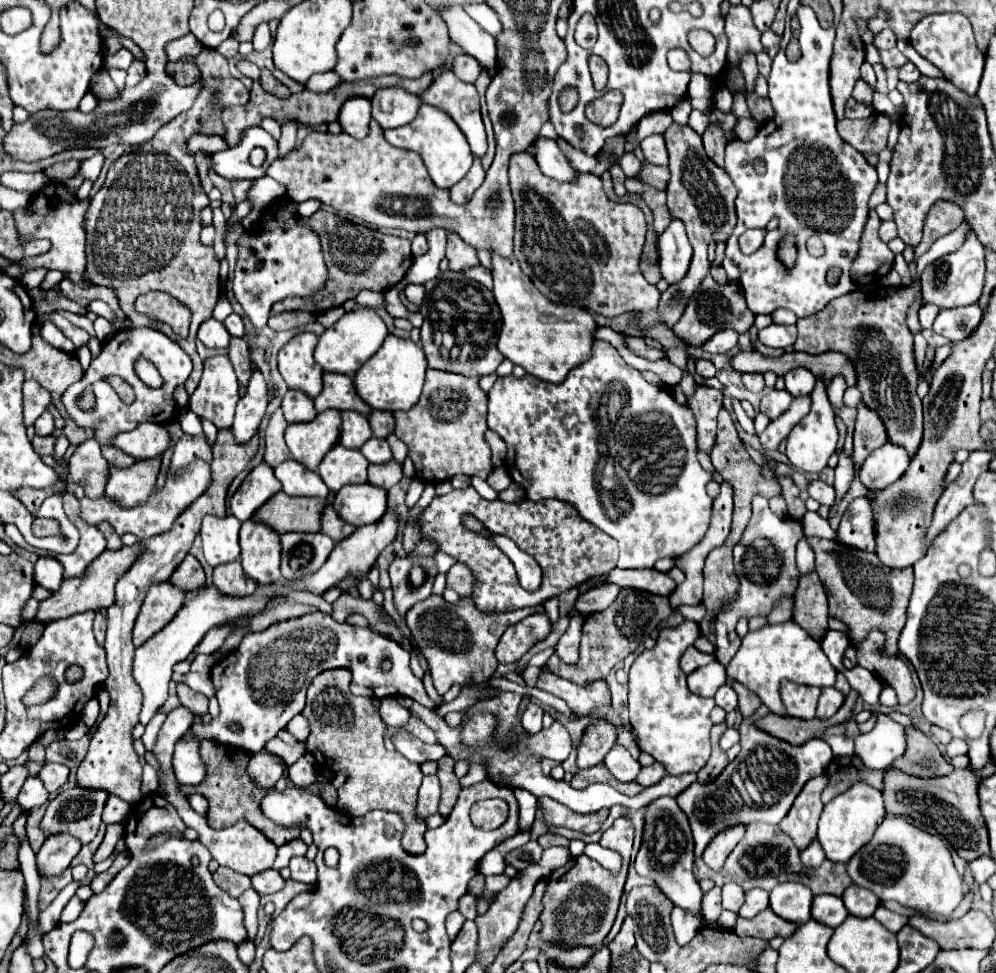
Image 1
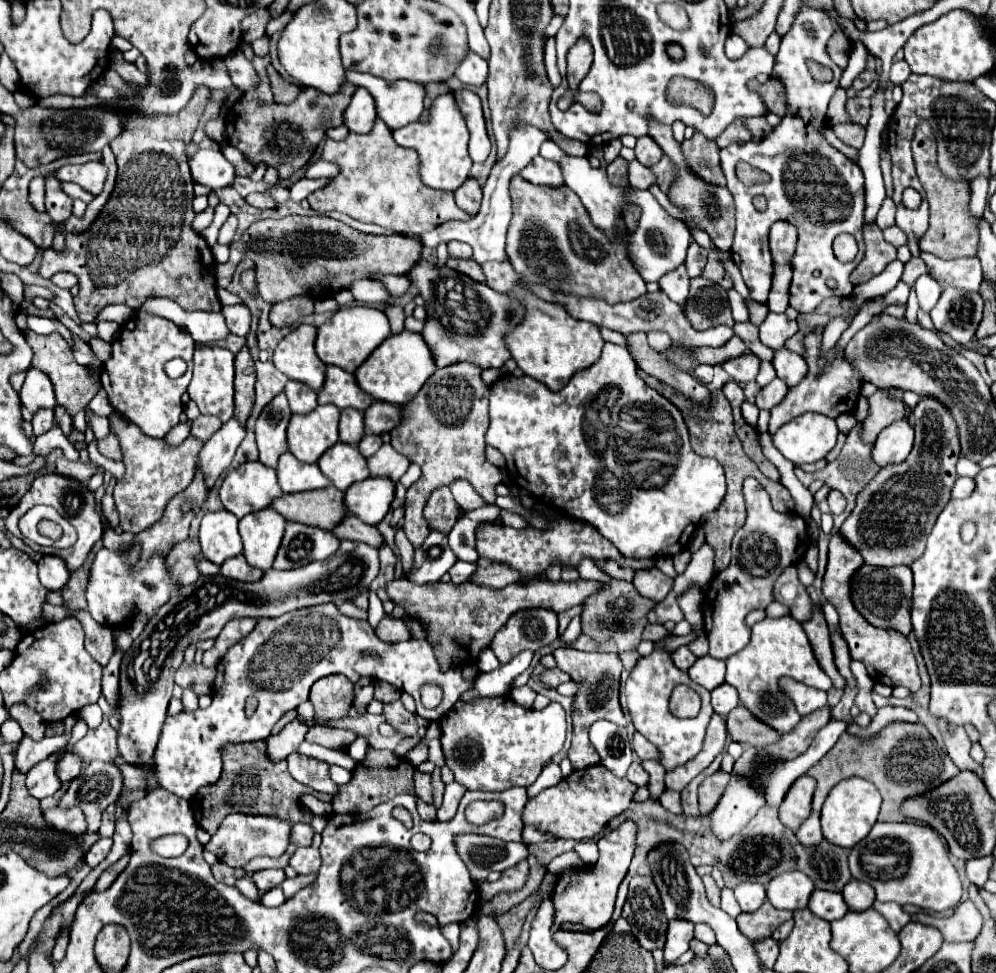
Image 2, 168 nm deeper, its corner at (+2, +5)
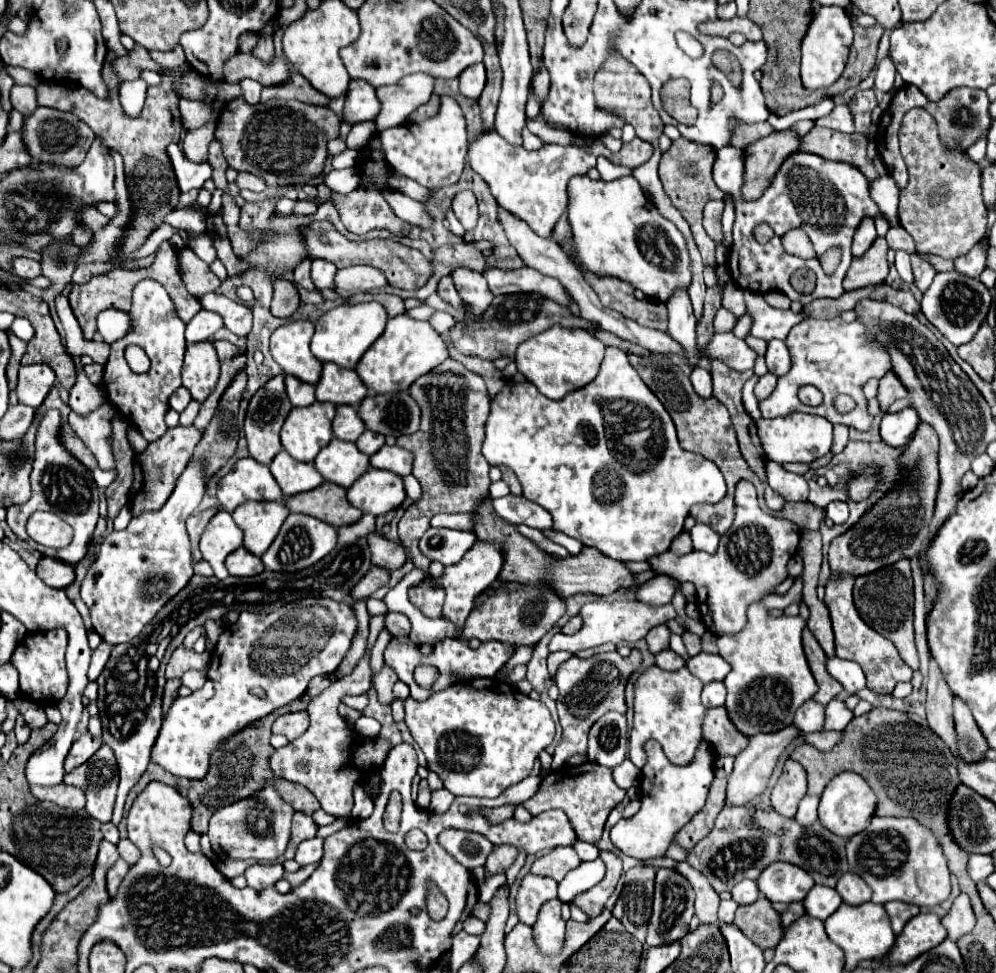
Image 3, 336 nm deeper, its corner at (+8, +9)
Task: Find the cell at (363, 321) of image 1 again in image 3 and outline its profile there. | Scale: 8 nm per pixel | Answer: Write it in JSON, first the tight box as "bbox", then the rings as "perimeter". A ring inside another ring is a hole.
{"bbox":[311,302,387,368],"perimeter":[[[363,302],[355,306],[341,304],[325,312],[317,320],[315,334],[311,340],[311,352],[321,362],[333,362],[341,368],[355,368],[359,358],[365,354],[365,350],[383,334],[385,324],[387,324],[387,312],[379,302]]]}

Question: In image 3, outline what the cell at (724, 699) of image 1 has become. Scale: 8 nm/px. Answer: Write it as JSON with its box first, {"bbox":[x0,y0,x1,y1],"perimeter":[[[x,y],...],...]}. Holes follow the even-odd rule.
{"bbox":[701,682,727,708],"perimeter":[[[713,682],[703,688],[701,700],[703,700],[705,708],[717,708],[717,706],[725,704],[725,694],[727,694],[727,690],[725,690],[723,682]]]}

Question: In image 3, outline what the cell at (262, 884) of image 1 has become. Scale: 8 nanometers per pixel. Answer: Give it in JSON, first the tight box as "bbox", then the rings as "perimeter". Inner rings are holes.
{"bbox":[245,864,285,890],"perimeter":[[[253,864],[245,870],[245,878],[251,888],[261,890],[273,886],[283,876],[283,872],[285,870],[281,864]]]}

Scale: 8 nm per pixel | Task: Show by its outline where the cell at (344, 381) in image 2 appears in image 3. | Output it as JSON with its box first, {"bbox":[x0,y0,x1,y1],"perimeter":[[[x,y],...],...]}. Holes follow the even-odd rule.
{"bbox":[315,362,367,406],"perimeter":[[[329,362],[323,364],[323,374],[315,386],[315,394],[319,402],[359,406],[361,400],[367,396],[367,386],[361,382],[355,370],[339,368]]]}

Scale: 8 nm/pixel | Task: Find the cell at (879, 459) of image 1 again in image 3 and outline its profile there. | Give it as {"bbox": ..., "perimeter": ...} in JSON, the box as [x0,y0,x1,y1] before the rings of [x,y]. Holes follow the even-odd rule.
{"bbox":[879,408,919,448],"perimeter":[[[905,408],[895,414],[885,414],[881,420],[881,428],[879,428],[881,440],[887,446],[901,448],[913,438],[917,424],[919,424],[919,416],[915,408]]]}

